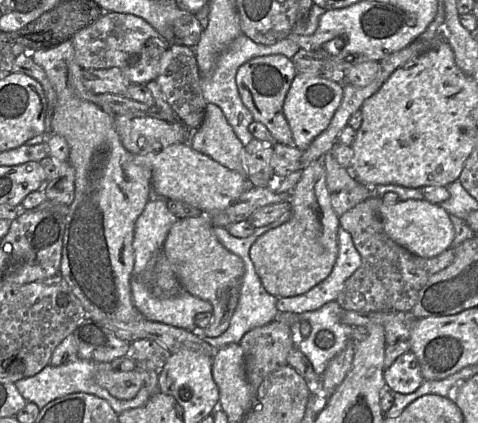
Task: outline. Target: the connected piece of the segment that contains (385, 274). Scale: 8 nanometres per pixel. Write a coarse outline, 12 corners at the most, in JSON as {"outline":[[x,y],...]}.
{"outline":[[378,198],[339,216],[362,261],[346,311],[410,311],[453,246],[432,258],[385,233]]}

